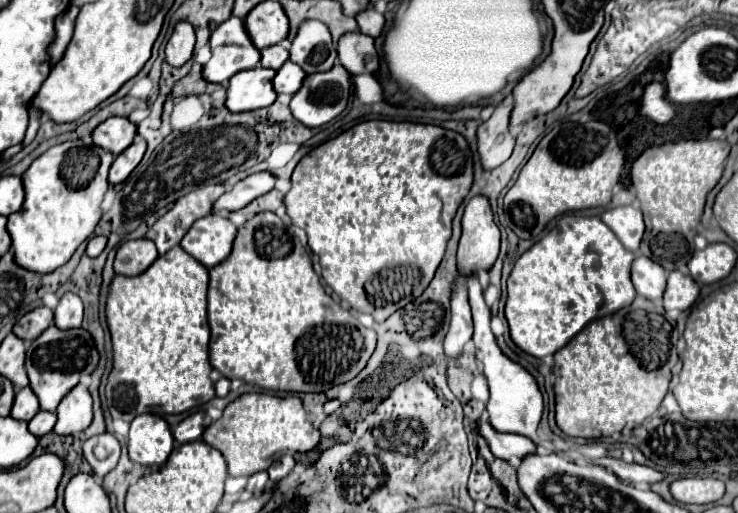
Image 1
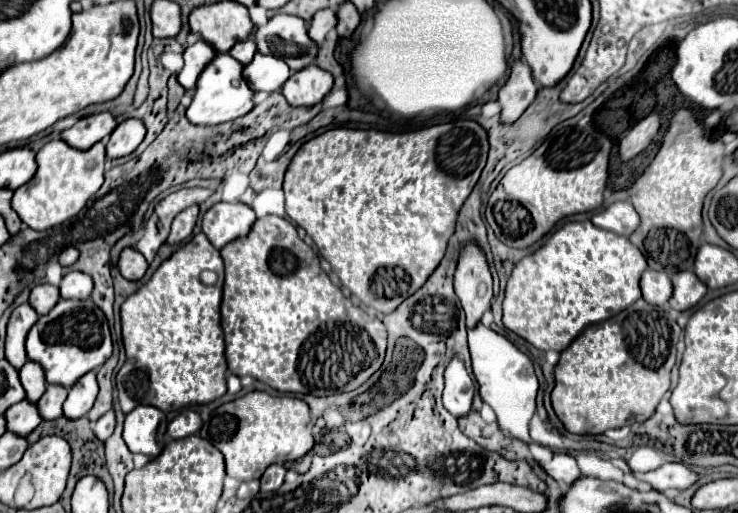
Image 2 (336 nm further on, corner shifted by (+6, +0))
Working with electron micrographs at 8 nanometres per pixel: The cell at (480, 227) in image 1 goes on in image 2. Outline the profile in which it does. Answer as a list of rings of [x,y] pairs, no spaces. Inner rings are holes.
[[[468,243],[454,275],[454,291],[466,313],[466,327],[476,327],[492,303],[492,275],[478,245]]]

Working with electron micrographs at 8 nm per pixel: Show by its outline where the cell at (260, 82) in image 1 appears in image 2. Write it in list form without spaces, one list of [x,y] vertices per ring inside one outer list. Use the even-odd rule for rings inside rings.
[[[220,53],[200,73],[192,103],[186,109],[186,117],[194,125],[218,125],[246,115],[252,107],[252,89],[242,77],[242,63],[238,63],[228,53]]]

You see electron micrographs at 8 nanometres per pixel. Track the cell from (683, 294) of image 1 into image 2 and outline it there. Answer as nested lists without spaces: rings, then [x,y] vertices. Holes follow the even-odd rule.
[[[692,271],[676,273],[672,277],[672,283],[674,283],[674,295],[670,299],[670,307],[676,311],[686,311],[694,307],[706,295],[706,285]]]

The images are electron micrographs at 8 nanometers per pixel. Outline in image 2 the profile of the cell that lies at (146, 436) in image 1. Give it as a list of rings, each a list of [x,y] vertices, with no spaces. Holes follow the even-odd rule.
[[[134,407],[134,411],[126,415],[124,441],[132,453],[154,457],[162,449],[162,435],[166,433],[166,425],[166,415],[156,407]]]

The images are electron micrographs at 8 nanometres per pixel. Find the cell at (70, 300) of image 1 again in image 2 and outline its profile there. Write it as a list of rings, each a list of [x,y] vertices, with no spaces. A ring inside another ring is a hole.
[[[68,271],[60,281],[60,295],[64,299],[88,299],[92,289],[92,277],[84,271]]]

